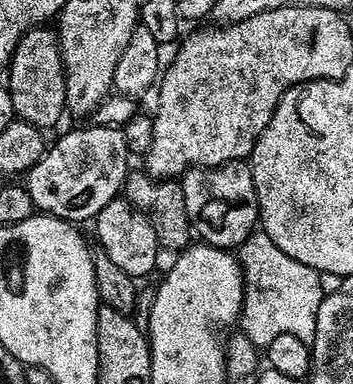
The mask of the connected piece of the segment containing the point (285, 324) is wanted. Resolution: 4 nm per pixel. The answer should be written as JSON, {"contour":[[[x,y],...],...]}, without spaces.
{"contour":[[[249,234],[237,247],[238,265],[242,267],[242,313],[240,330],[253,346],[265,348],[276,336],[288,333],[297,339],[313,343],[316,332],[316,312],[324,297],[323,275],[292,260],[288,252],[280,252],[267,234]]]}

